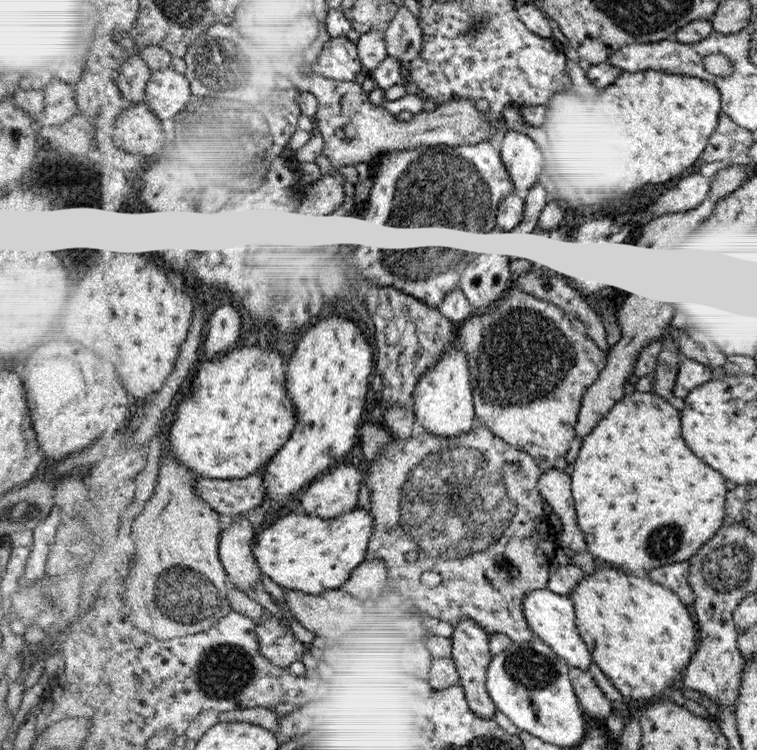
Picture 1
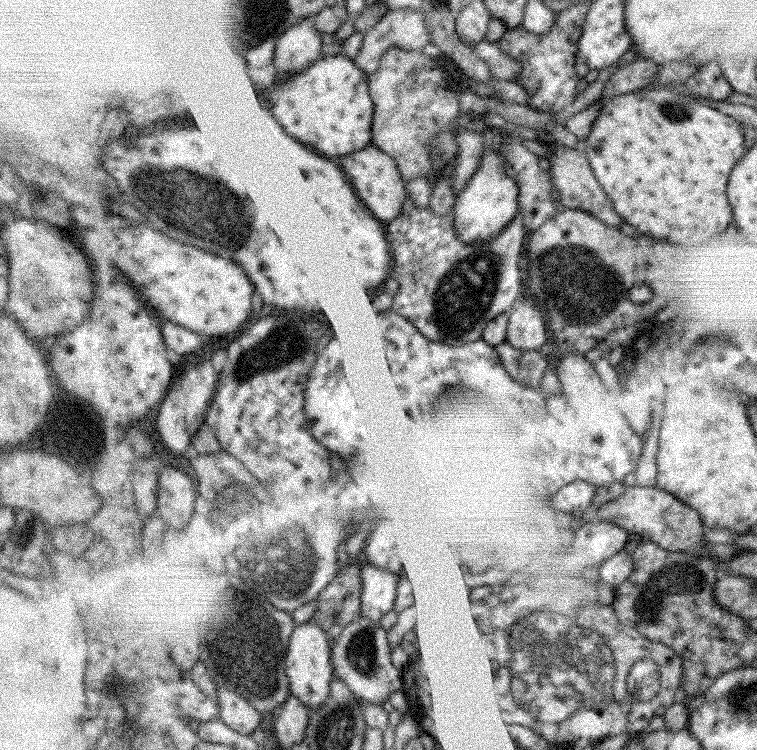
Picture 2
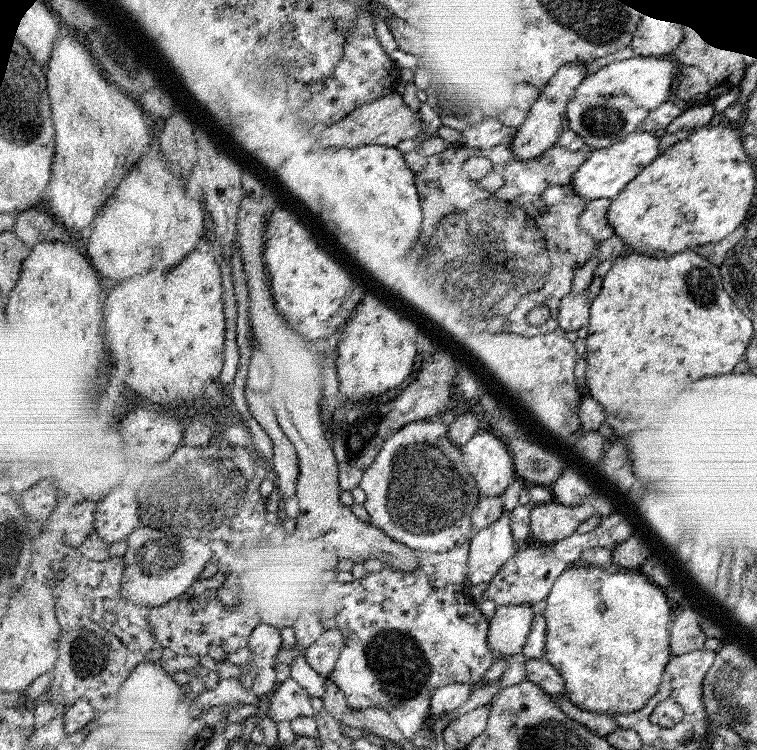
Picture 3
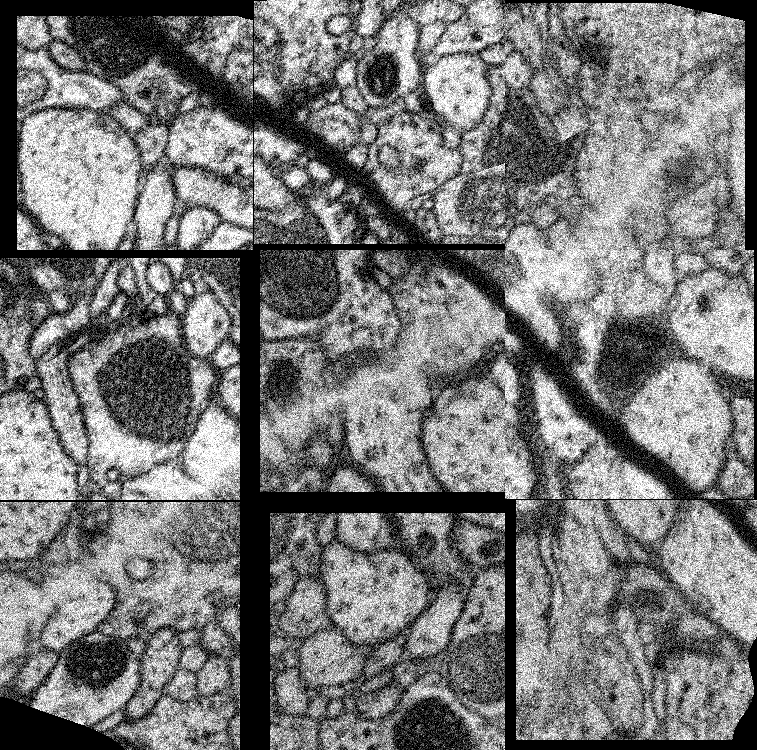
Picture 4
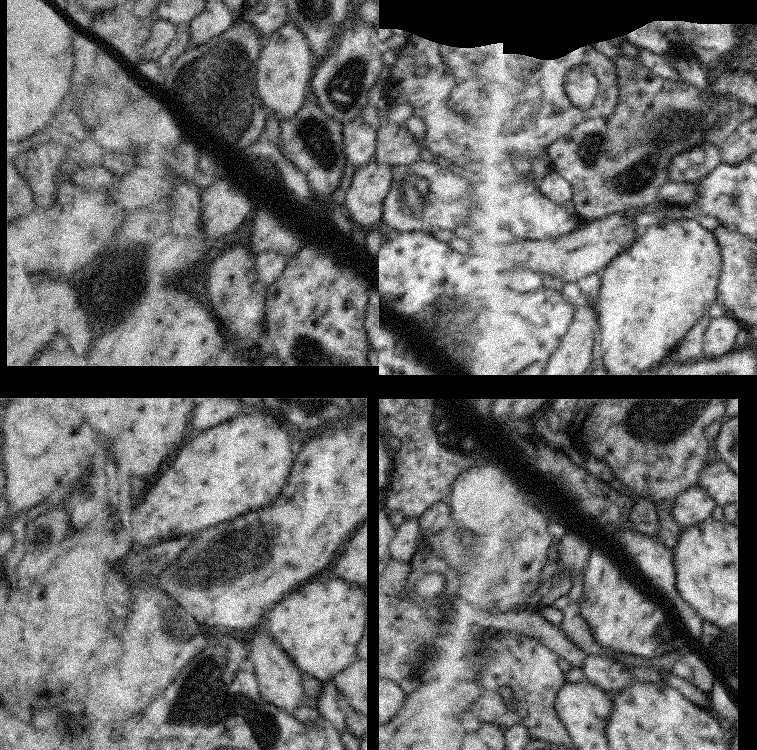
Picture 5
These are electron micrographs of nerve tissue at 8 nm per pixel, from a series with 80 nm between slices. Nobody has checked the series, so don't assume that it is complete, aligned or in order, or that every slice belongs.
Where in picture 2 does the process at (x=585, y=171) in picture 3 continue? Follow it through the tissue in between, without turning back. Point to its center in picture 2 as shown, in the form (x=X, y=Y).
(x=605, y=40)

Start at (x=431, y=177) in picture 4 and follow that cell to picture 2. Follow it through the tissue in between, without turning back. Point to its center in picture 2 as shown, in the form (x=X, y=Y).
(x=340, y=602)

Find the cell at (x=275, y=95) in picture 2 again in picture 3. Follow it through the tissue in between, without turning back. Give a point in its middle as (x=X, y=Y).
(x=370, y=187)

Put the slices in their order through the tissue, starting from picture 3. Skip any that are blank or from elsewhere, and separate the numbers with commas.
3, 1, 4, 5, 2

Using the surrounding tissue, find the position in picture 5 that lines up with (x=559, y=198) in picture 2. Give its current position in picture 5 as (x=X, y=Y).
(x=556, y=541)

